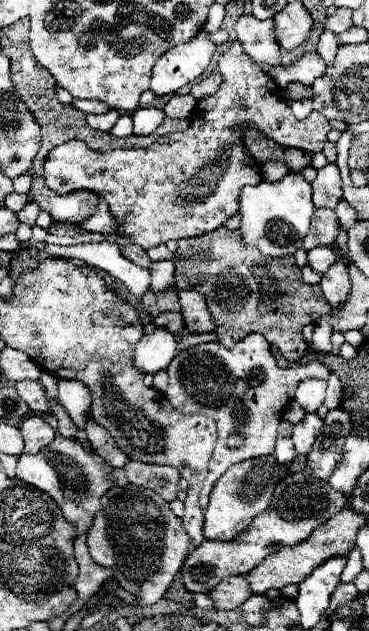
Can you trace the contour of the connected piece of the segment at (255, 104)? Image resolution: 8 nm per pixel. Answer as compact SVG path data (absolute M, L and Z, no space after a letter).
M232 42L228 52L220 56L218 70L222 74L222 84L218 92L198 100L192 112L192 124L184 132L174 132L162 136L160 142L150 144L148 148L138 150L110 150L106 154L92 152L84 142L70 140L66 144L56 146L44 164L44 180L48 188L66 194L80 188L90 188L98 196L106 198L110 204L110 214L118 222L116 232L106 234L106 242L116 244L120 236L128 236L132 244L148 250L152 246L164 244L168 240L192 238L204 232L212 232L220 228L228 218L238 212L240 190L246 184L260 184L262 178L262 164L252 160L244 146L244 126L252 124L260 132L272 139L280 146L290 146L298 150L308 150L312 154L322 152L328 140L328 132L332 130L330 122L320 116L320 112L312 112L306 120L296 120L290 106L280 98L282 90L272 82L268 74L264 74L244 52L240 42Z

